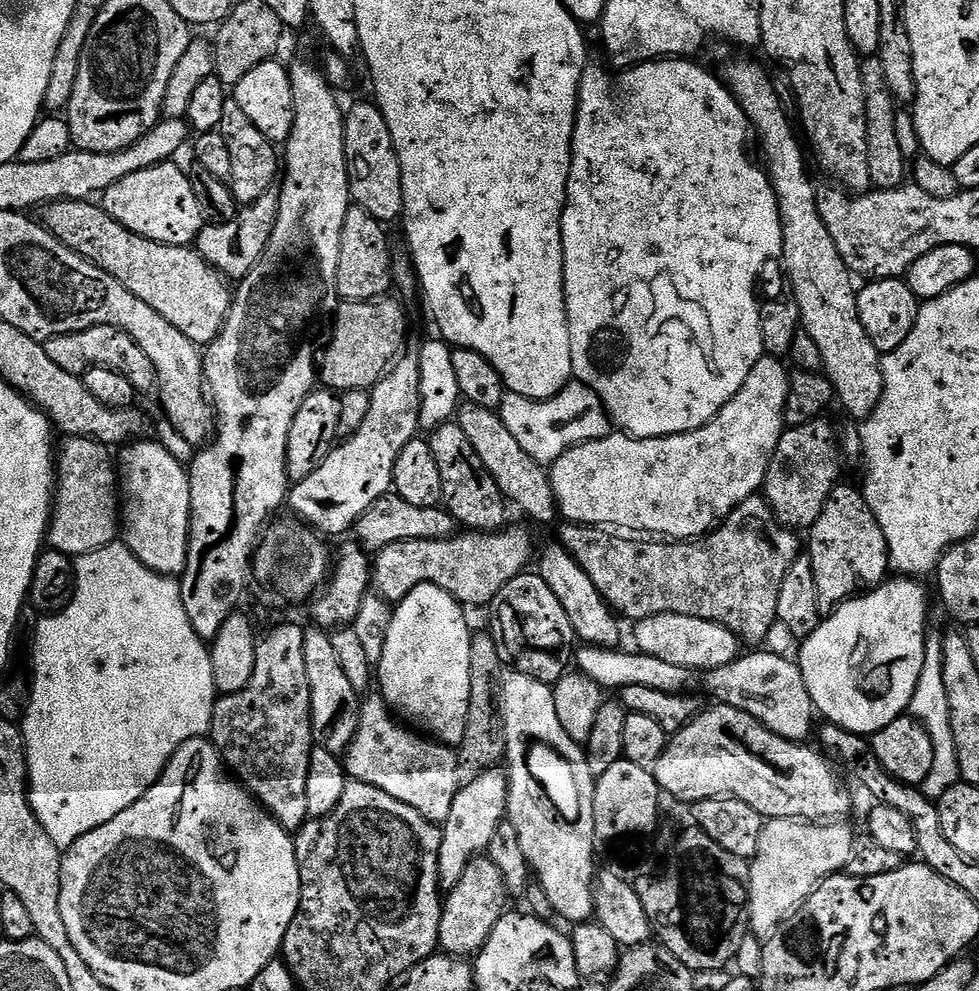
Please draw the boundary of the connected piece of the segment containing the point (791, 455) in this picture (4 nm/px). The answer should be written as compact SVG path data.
M821 418L797 428L788 428L782 434L778 450L774 450L774 458L764 475L762 495L785 528L811 529L818 514L822 514L822 506L837 484L841 483L842 444L838 439L838 432L826 421L827 419Z

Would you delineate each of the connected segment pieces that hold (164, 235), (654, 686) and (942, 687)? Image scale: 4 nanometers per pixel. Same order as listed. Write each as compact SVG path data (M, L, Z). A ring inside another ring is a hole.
M176 162L155 164L146 170L138 170L138 174L122 178L122 182L114 182L114 186L110 186L102 194L102 207L119 224L126 226L126 230L159 244L191 245L206 223L202 210L198 210L198 198L194 198L192 184L188 181L188 172L180 169Z
M584 646L575 653L574 664L587 679L598 682L605 690L650 686L650 690L684 694L692 690L688 688L696 688L700 680L704 680L704 688L713 696L713 701L728 704L758 718L758 722L762 722L771 732L787 740L804 742L809 739L807 736L812 732L814 705L806 678L795 659L787 660L776 652L752 650L749 656L741 655L734 662L718 666L701 676L701 673L691 672L688 668L662 662L662 658L622 651Z
M929 643L926 650L926 662L922 668L922 678L918 680L918 686L914 692L910 715L930 734L930 742L934 746L934 766L930 774L924 779L922 791L931 800L939 801L950 786L961 783L960 767L958 766L958 750L954 746L954 730L950 726L950 706L946 698L946 682L942 682L942 650L943 643Z

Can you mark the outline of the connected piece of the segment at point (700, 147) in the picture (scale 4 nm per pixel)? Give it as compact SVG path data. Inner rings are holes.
M669 58L669 59L667 59L667 60L654 60L654 61L652 61L652 63L651 63L651 64L638 64L638 65L636 65L636 67L635 67L635 68L630 68L630 69L627 69L627 70L625 70L625 71L621 71L621 72L620 72L620 73L619 73L619 74L616 74L616 75L613 75L613 76L614 76L614 78L613 78L613 80L611 80L611 78L610 78L610 77L608 77L608 76L607 76L607 74L606 74L606 73L604 73L604 72L603 72L603 70L602 70L602 69L600 69L600 68L592 68L592 67L593 67L593 66L588 66L588 67L585 67L585 70L584 70L584 77L582 77L582 79L580 79L580 103L579 103L579 104L577 104L577 106L576 106L576 129L575 129L575 130L574 130L574 134L573 134L573 135L572 135L572 165L571 165L571 166L570 166L570 178L569 178L569 179L568 179L568 201L567 201L567 202L566 202L566 206L565 206L565 207L564 207L564 213L563 213L563 214L562 214L562 222L561 222L561 223L560 223L560 225L561 225L561 226L562 226L562 246L563 246L563 247L564 247L564 301L565 301L565 302L566 302L566 310L567 310L567 311L568 311L568 325L569 325L569 326L570 326L570 358L571 358L571 359L572 359L572 375L573 375L573 377L575 377L575 379L576 379L576 380L577 380L577 381L579 381L579 383L581 383L581 384L585 384L585 385L586 385L586 386L590 386L590 390L594 390L594 394L598 394L598 398L602 398L602 402L603 402L603 403L604 403L604 409L605 409L605 410L607 410L607 412L608 412L608 416L609 416L609 417L610 417L610 419L612 419L612 423L613 423L613 425L615 425L615 427L616 427L616 428L617 428L617 429L619 429L619 431L620 431L620 432L621 432L621 433L624 433L624 434L627 434L627 435L629 435L629 436L636 436L636 437L638 437L638 438L639 438L639 439L640 439L640 440L649 440L649 439L650 439L650 438L662 438L662 437L663 437L663 436L677 436L677 435L678 435L678 434L682 434L682 433L683 433L683 432L693 432L693 431L694 431L694 430L698 430L698 429L699 429L699 428L701 428L701 427L702 427L702 426L706 426L706 425L707 425L707 424L709 424L709 422L710 422L710 421L712 421L712 419L714 419L714 418L715 418L715 416L716 416L716 415L718 415L718 413L719 413L719 412L720 412L720 411L721 411L721 410L722 410L722 406L726 406L726 402L730 402L730 398L734 398L734 394L738 394L738 390L742 390L742 382L746 382L746 374L750 374L750 370L754 370L754 362L758 362L758 361L759 361L759 360L760 360L760 357L761 357L761 356L763 356L763 355L765 355L765 350L764 350L764 347L763 347L763 346L762 346L762 330L763 330L763 329L764 329L764 325L763 325L763 324L761 324L761 322L760 322L760 305L761 305L761 301L760 301L760 300L759 300L759 299L757 299L757 300L756 300L756 279L758 279L758 278L759 278L759 276L760 276L760 271L762 271L762 270L763 270L763 268L764 268L764 263L766 263L766 262L767 262L767 260L768 260L768 259L770 259L770 258L771 258L771 256L772 256L772 252L776 252L776 254L780 254L780 253L783 253L783 251L784 251L784 243L783 243L783 242L782 242L782 222L781 222L781 221L780 221L780 211L779 211L779 210L778 210L778 198L777 198L777 197L776 197L776 195L775 195L775 194L774 194L774 190L773 190L773 189L772 189L772 181L771 181L771 179L770 179L770 177L769 177L769 175L768 175L768 173L767 173L767 171L765 171L765 169L764 169L764 168L763 168L763 167L761 167L761 165L760 165L760 168L759 168L759 166L758 166L758 165L756 165L756 164L755 164L755 162L754 162L754 161L752 161L752 160L751 160L751 158L750 158L750 157L748 157L748 132L749 132L749 136L750 136L750 125L749 125L749 122L748 122L748 119L747 119L747 118L746 118L746 114L745 114L745 113L744 113L744 111L743 111L743 110L742 110L742 109L741 109L741 108L740 108L740 103L738 103L738 101L736 101L736 100L735 100L735 98L734 98L734 97L733 97L733 96L732 96L732 94L731 94L731 91L729 91L729 89L728 89L728 88L727 88L727 87L726 87L726 85L725 85L725 83L724 83L724 81L723 81L723 79L721 79L721 77L720 77L720 76L719 76L719 75L716 75L716 76L711 76L711 74L710 74L710 73L708 73L708 72L707 72L707 70L706 70L706 69L704 69L704 68L699 68L699 66L698 66L698 65L696 65L696 64L692 64L692 63L696 63L696 62L693 62L693 61L692 61L692 60L691 60L691 59L688 59L688 58Z

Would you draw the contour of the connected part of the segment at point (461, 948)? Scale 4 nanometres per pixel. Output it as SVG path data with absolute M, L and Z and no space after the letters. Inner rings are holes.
M477 858L470 862L466 874L456 888L447 893L443 901L444 913L440 923L440 948L449 956L472 958L484 947L494 926L505 916L510 893L504 885L498 866L487 858Z

